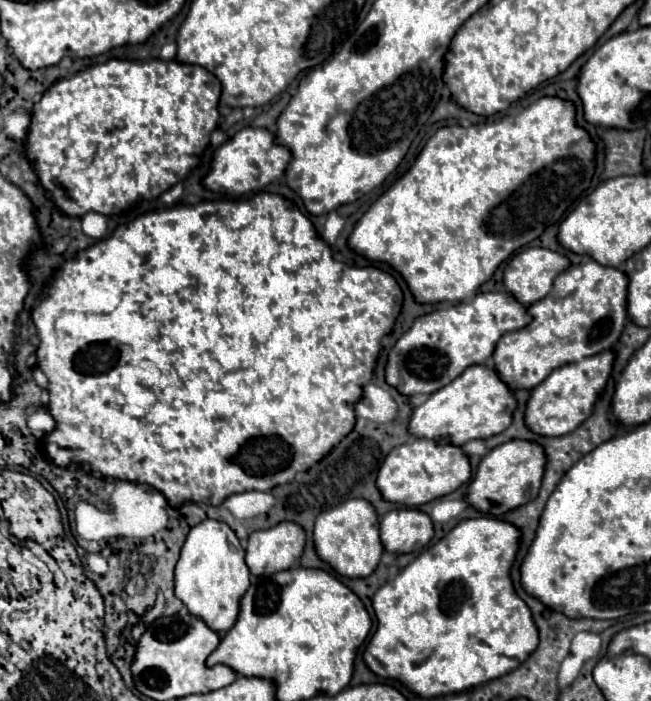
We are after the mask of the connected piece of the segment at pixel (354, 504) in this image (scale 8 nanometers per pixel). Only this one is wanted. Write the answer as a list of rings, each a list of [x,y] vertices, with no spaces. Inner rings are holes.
[[[346,500],[344,504],[322,512],[314,522],[314,550],[320,560],[330,564],[330,568],[344,578],[370,576],[384,552],[374,506],[364,500]]]

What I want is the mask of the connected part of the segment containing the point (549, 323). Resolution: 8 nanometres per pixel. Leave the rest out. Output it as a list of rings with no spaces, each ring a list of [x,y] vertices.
[[[588,260],[586,264],[564,270],[556,276],[552,290],[528,306],[526,312],[532,316],[532,322],[498,340],[492,356],[494,370],[510,390],[530,390],[552,370],[610,350],[624,328],[626,294],[628,278],[616,268]]]

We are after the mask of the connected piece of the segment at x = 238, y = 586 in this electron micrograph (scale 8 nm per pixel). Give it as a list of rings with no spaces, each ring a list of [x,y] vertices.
[[[204,520],[188,532],[174,568],[174,596],[184,602],[192,616],[204,620],[210,630],[226,634],[236,622],[236,602],[248,590],[248,582],[250,570],[244,562],[244,548],[228,524]]]

